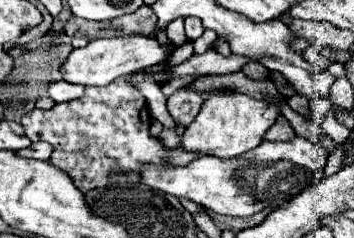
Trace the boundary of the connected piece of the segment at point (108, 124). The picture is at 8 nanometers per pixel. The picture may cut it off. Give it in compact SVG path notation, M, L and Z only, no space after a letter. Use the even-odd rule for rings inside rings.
M130 75L120 77L118 81L112 81L106 87L86 87L84 95L80 99L68 101L68 103L56 103L52 109L42 111L42 109L32 109L22 117L22 127L28 139L32 141L48 141L54 147L54 153L50 157L50 163L60 167L62 171L66 171L74 185L82 191L88 193L92 189L102 189L108 185L122 185L122 183L140 183L142 175L140 175L140 165L144 163L152 163L152 165L160 165L160 163L168 163L172 167L182 167L188 165L194 157L192 153L186 153L182 147L168 151L164 149L164 145L150 135L150 115L144 111L146 107L146 99L144 95L130 85Z

